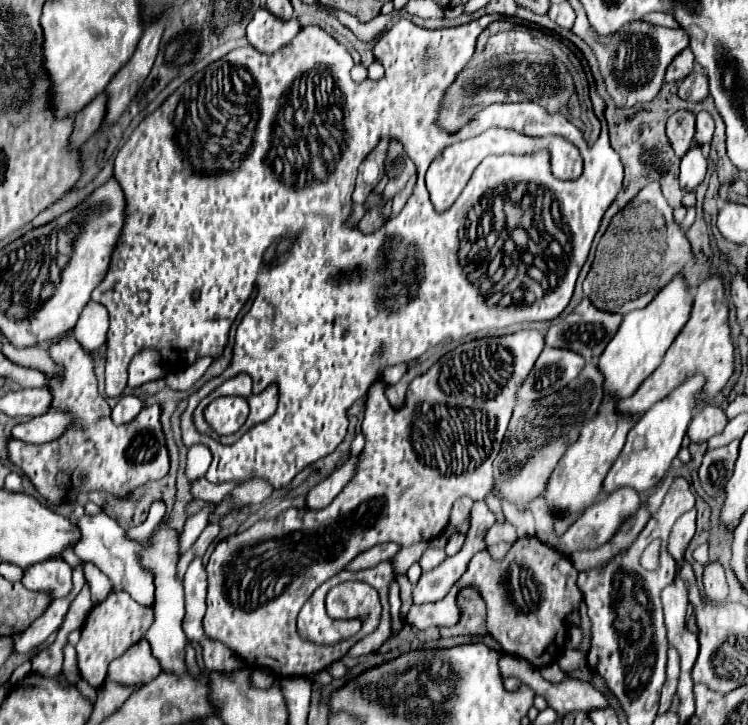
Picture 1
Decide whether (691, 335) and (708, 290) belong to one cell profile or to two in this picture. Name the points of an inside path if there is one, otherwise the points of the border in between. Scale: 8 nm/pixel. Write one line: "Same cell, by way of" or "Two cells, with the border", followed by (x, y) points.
Same cell, by way of (697, 313)

